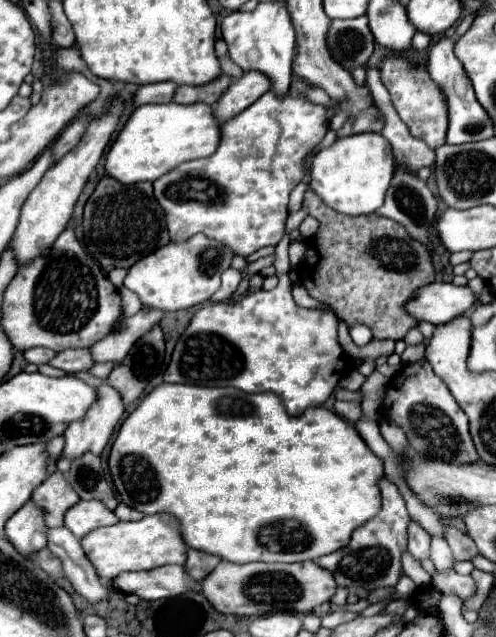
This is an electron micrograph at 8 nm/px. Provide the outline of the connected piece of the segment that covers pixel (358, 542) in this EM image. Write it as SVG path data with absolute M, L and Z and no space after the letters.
M381 478L379 490L381 490L381 510L377 512L377 516L367 520L361 528L355 528L347 546L315 560L319 566L333 572L339 586L375 590L375 588L395 586L399 576L403 574L401 554L407 550L409 514L405 508L405 500L401 498L393 482L389 482L387 478Z

